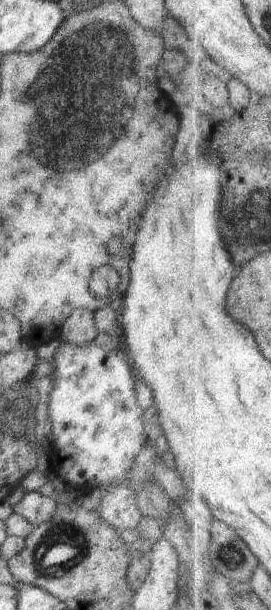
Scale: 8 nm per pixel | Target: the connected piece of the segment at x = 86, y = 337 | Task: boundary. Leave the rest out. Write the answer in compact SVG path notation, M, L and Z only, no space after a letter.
M77 309L63 323L59 339L72 344L89 344L95 340L97 334L94 313Z

